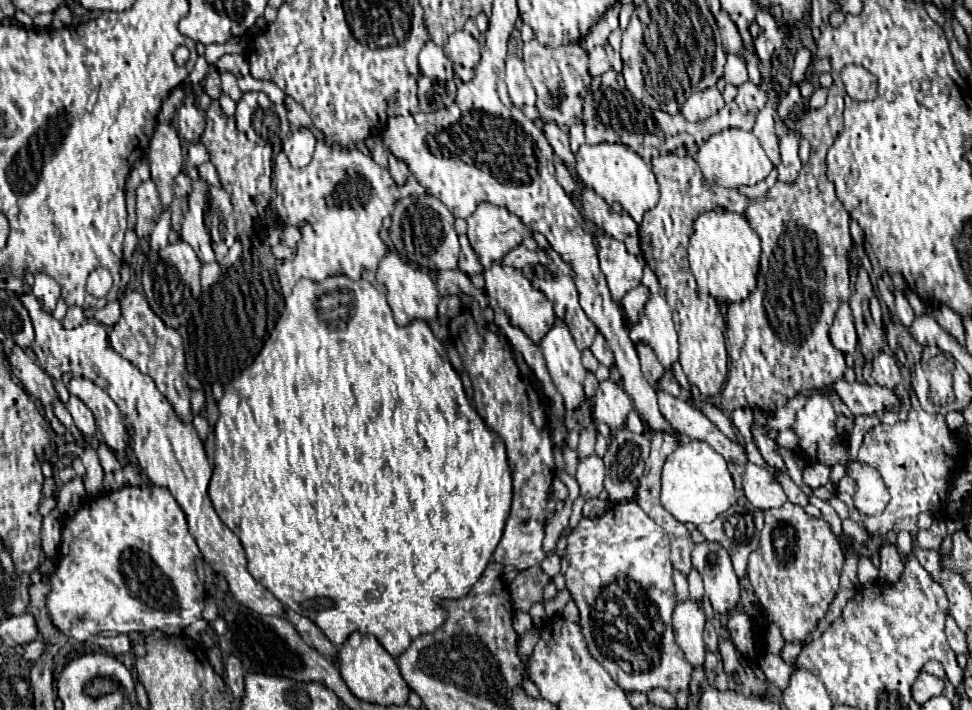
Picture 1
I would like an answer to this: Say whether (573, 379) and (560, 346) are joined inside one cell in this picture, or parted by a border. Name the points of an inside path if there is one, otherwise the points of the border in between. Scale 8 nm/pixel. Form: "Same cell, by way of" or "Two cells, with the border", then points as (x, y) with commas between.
Same cell, by way of (576, 362)

